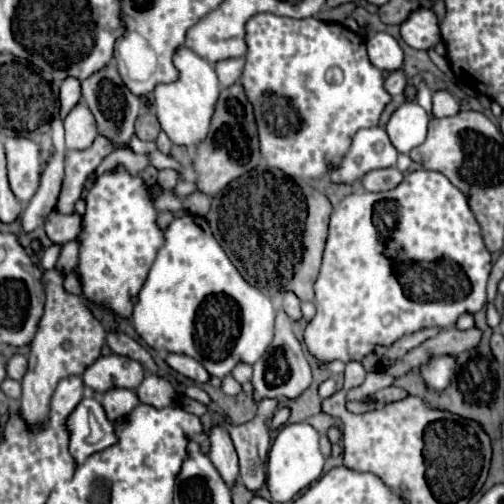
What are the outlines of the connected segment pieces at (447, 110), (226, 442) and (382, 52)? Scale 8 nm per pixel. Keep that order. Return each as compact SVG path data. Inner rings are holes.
M435 91L433 93L433 115L435 117L451 117L453 113L459 113L459 101L447 93L447 91Z
M215 425L209 431L209 441L211 441L211 451L209 459L227 483L229 489L235 487L237 477L239 477L239 461L237 461L237 451L233 447L233 441L223 425Z
M375 33L367 39L369 61L381 71L397 71L403 63L403 51L389 33Z

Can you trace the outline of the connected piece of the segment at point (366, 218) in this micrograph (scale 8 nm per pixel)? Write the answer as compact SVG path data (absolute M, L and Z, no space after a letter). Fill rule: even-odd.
M411 171L389 191L351 193L331 215L323 265L315 281L317 313L307 323L303 337L307 351L321 363L331 363L335 359L349 363L361 361L373 353L375 345L391 345L419 329L453 327L459 315L477 313L485 305L489 273L491 253L485 249L481 229L467 205L467 197L439 171ZM379 199L397 199L397 227L389 241L381 241L373 225L373 205Z

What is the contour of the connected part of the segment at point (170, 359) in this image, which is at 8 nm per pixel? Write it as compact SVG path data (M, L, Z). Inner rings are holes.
M171 353L167 355L167 363L181 375L197 381L197 383L207 383L211 379L211 375L207 373L207 369L195 361L193 357L187 357L187 355L177 355L177 353Z

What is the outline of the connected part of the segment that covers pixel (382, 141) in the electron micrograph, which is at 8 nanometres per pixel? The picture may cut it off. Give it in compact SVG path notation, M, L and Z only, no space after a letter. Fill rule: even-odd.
M381 127L361 129L353 137L349 153L343 157L339 169L329 171L329 179L335 183L351 183L361 179L371 169L393 167L397 163L397 149L389 135Z

